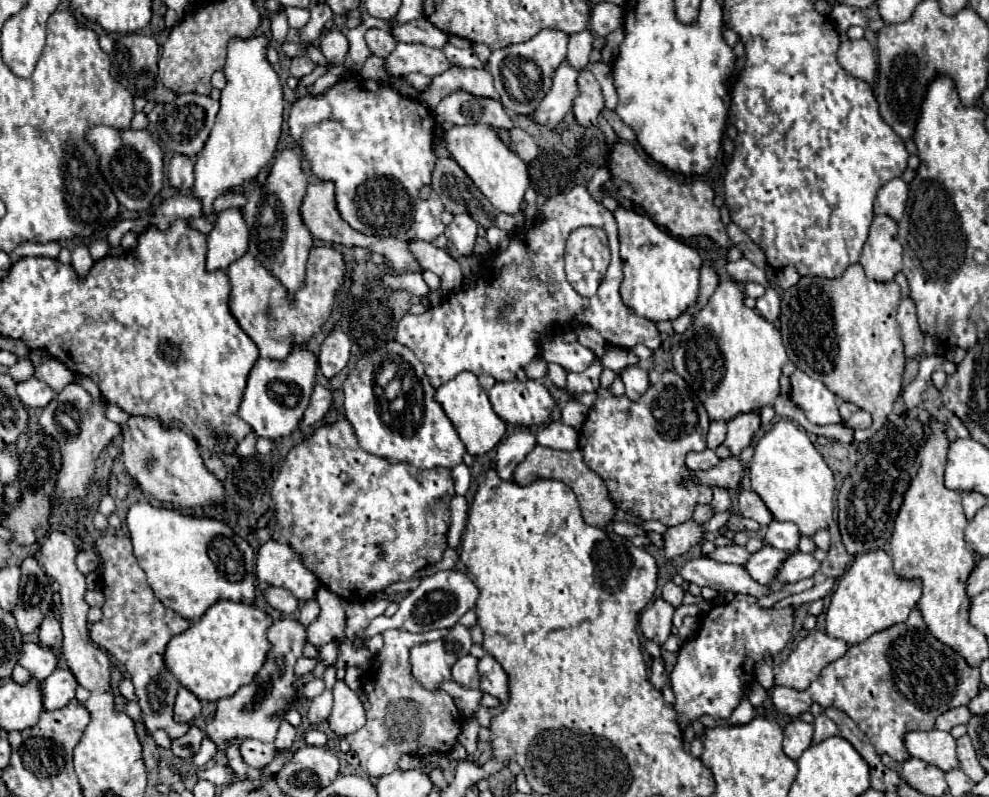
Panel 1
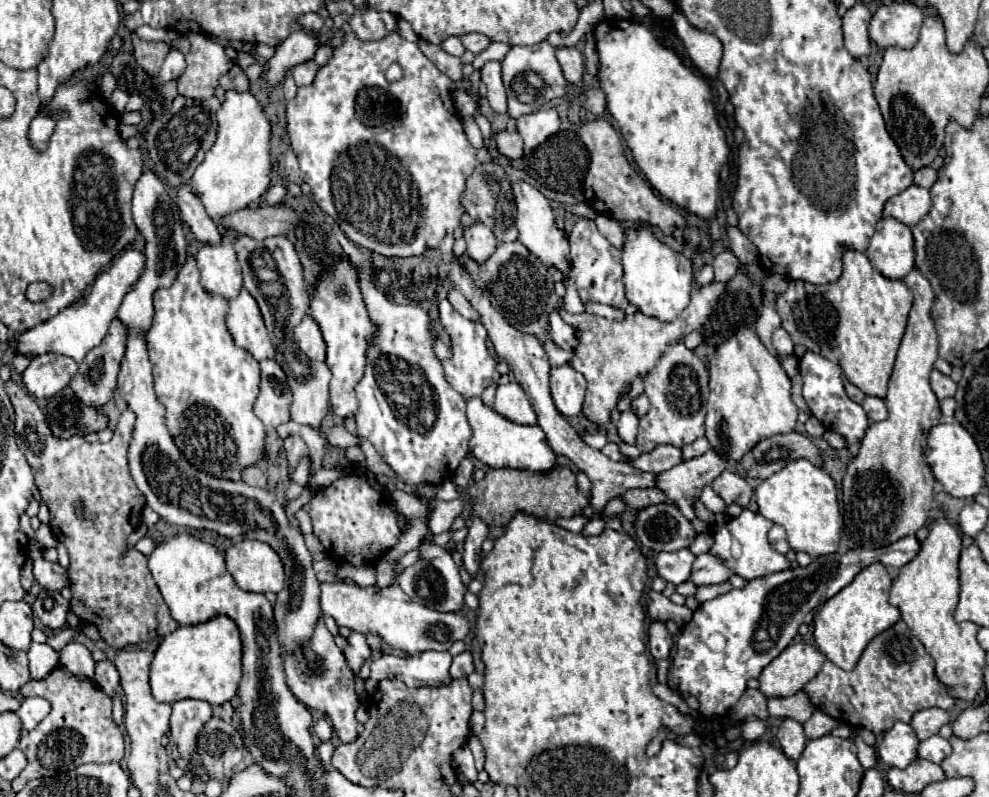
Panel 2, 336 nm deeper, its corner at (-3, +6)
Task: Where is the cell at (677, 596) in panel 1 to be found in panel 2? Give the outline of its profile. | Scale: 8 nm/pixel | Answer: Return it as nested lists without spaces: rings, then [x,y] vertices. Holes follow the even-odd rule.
[[[658,591],[648,593],[648,615],[650,615],[652,621],[656,621],[656,619],[660,619],[660,621],[672,619],[678,625],[684,625],[684,623],[688,623],[688,619],[692,619],[692,611],[688,607],[674,605],[668,597],[664,597]]]

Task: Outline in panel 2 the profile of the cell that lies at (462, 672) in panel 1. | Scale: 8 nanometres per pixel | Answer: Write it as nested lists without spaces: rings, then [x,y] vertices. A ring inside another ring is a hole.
[[[426,651],[418,657],[398,657],[382,655],[372,663],[370,679],[382,681],[384,678],[402,679],[408,687],[438,687],[448,685],[452,655],[448,651]]]

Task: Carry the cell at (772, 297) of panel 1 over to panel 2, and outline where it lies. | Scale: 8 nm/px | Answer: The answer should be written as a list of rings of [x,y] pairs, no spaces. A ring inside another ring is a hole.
[[[778,327],[778,329],[772,333],[772,345],[774,345],[774,349],[776,349],[780,355],[790,355],[790,353],[792,353],[792,347],[794,347],[794,343],[790,341],[790,335],[788,335],[782,327]]]

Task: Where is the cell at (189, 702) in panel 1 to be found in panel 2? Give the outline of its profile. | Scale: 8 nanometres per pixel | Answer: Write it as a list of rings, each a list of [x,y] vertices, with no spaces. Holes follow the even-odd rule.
[[[182,699],[172,703],[170,737],[176,741],[182,759],[192,759],[196,735],[200,727],[212,717],[212,705],[198,699]]]

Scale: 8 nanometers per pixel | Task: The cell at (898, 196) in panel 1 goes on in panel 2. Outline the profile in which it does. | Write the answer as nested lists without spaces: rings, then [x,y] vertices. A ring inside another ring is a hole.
[[[918,185],[890,197],[884,205],[884,217],[894,217],[904,225],[916,225],[930,211],[930,191]]]

